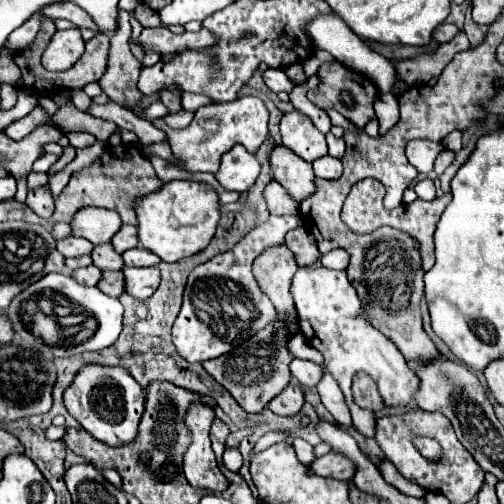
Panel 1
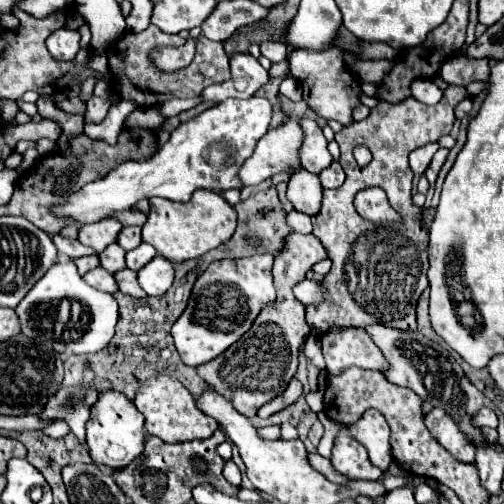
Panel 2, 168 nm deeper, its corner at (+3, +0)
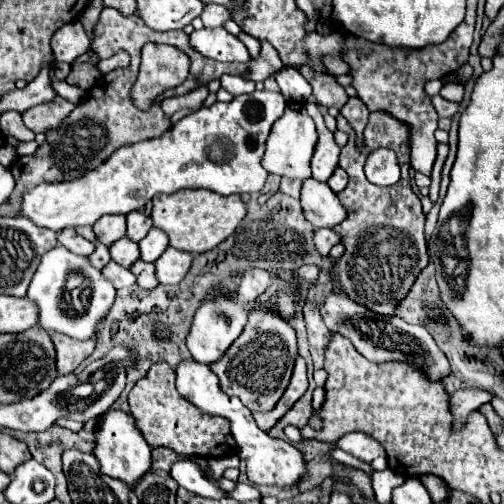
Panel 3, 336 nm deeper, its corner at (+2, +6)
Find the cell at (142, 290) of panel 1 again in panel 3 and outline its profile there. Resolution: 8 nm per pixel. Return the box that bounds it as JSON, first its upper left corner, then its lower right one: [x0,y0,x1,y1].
[155,246,193,284]

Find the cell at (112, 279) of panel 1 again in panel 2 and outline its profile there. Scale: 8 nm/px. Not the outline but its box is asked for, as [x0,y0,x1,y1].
[114,268,144,298]

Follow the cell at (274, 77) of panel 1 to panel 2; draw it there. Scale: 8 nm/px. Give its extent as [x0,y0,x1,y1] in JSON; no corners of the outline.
[198,54,270,102]

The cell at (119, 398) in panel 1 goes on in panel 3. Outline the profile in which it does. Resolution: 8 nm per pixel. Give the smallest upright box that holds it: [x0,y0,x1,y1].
[95,410,151,490]

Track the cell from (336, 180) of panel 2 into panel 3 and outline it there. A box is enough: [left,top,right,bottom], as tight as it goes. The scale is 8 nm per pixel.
[329,168,349,194]

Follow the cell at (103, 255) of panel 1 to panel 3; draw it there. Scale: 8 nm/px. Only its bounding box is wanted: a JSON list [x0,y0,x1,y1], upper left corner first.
[109,238,139,268]

